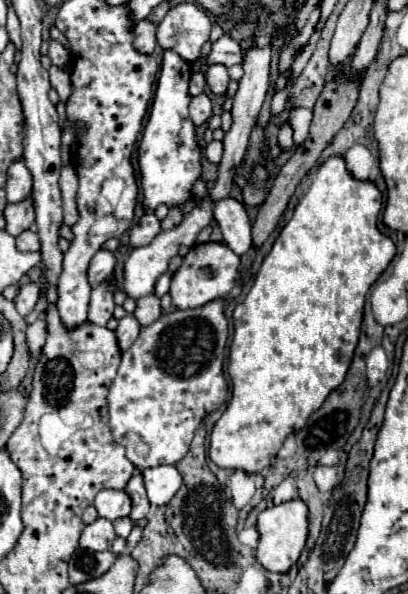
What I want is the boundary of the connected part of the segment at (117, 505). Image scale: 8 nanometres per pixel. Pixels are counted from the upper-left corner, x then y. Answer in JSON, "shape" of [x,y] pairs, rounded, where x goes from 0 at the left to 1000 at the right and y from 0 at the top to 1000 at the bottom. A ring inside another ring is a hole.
{"shape":[[[250,823],[230,840],[230,854],[240,857],[245,870],[279,877],[289,870],[319,867],[319,837],[304,823]]]}

